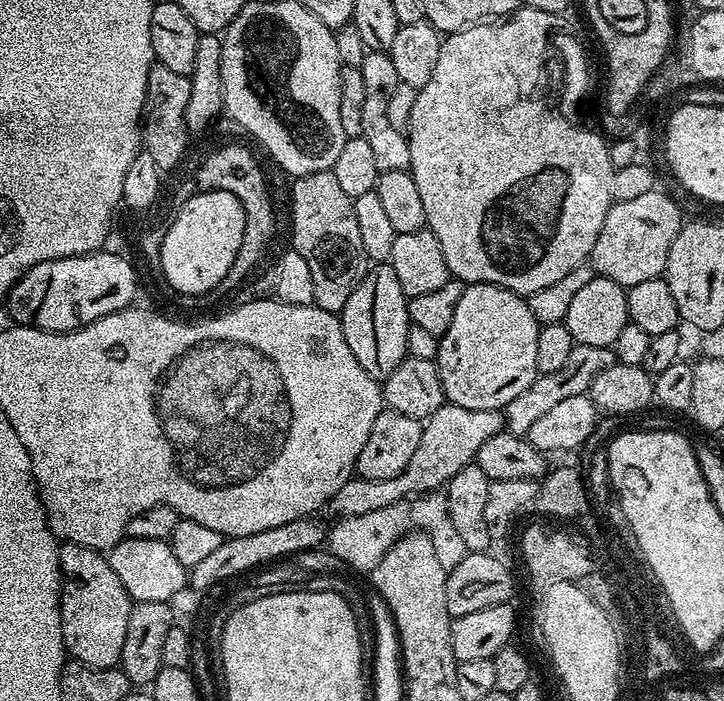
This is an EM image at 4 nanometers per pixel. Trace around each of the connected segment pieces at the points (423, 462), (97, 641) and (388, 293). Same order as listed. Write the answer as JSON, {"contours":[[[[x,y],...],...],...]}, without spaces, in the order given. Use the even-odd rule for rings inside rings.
{"contours":[[[[445,402],[434,414],[423,421],[422,438],[418,438],[418,446],[410,457],[406,470],[394,478],[371,480],[356,476],[344,483],[342,490],[334,494],[330,501],[333,517],[357,516],[370,514],[370,510],[378,510],[382,506],[390,506],[407,501],[417,494],[427,494],[445,487],[448,480],[454,478],[463,467],[473,463],[482,442],[494,438],[494,434],[505,431],[504,413],[500,410],[466,410],[466,406],[458,406]]],[[[61,543],[60,579],[60,617],[67,655],[86,666],[117,667],[134,601],[114,574],[107,555],[86,546]]],[[[380,262],[369,267],[366,278],[358,282],[358,290],[350,294],[346,306],[340,311],[342,334],[346,334],[346,343],[358,362],[362,362],[362,370],[370,374],[378,382],[394,370],[409,355],[407,346],[409,297],[404,295],[402,282],[398,282],[398,274],[394,274],[391,263]]]]}

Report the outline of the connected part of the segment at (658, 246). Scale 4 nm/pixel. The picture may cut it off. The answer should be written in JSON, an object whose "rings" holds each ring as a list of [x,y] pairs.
{"rings":[[[661,190],[650,194],[642,194],[638,198],[630,198],[630,202],[621,200],[613,203],[612,209],[606,214],[606,222],[602,222],[602,230],[598,230],[598,242],[594,242],[594,250],[590,263],[595,275],[605,276],[618,282],[625,290],[638,286],[638,282],[650,282],[663,277],[666,258],[670,258],[670,246],[674,246],[674,238],[678,238],[682,227],[680,208]]]}

